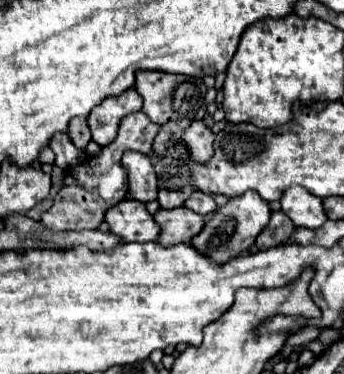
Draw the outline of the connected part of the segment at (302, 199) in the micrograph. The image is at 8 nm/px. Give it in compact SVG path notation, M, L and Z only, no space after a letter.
M288 188L282 196L282 212L300 228L320 228L328 216L318 196L306 192L306 188Z

